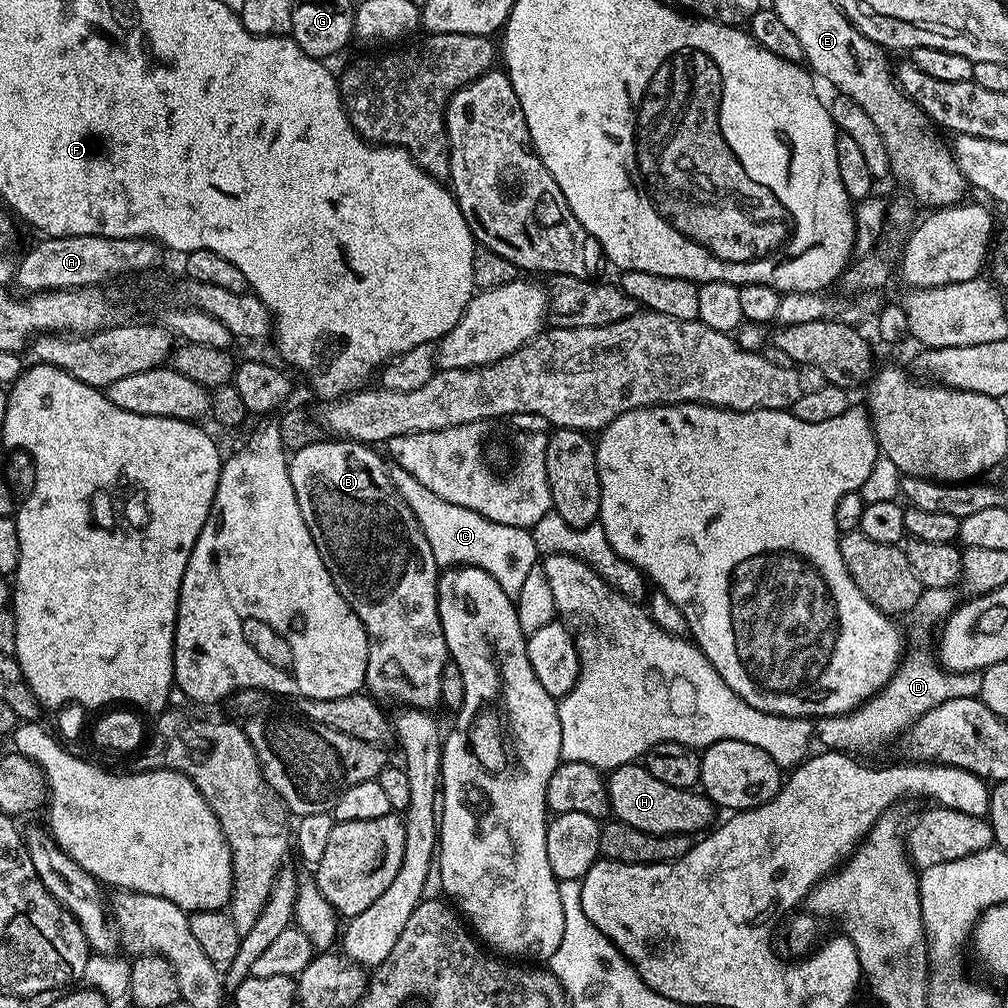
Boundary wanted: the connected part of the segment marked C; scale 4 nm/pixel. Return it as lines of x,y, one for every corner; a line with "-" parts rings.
397,466
391,469
390,475
396,493
404,499
406,506
410,506
410,514
414,514
422,534
426,534
426,542
430,542
430,550
441,569
457,566
481,568
498,582
498,586
502,586
502,590
506,590
508,596
516,597
530,570
538,564
538,553
529,529
492,522
465,506
446,502
418,482
414,475

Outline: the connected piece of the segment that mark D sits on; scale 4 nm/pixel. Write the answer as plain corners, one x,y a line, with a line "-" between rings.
922,652
907,653
895,674
880,692
855,711
840,716
821,716
813,721
813,735
821,747
844,751
856,756
878,751
900,737
935,706
952,698
979,697
982,688
981,671
951,673
932,659
927,662

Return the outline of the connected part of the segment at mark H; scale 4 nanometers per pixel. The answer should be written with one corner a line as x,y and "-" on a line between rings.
629,762
611,769
606,776
606,787
611,815
618,818
619,823
629,824
650,834
700,834
713,827
712,819
718,815
703,791
666,786
666,782
658,782
658,778
654,778
654,774
650,774
650,770
640,762

